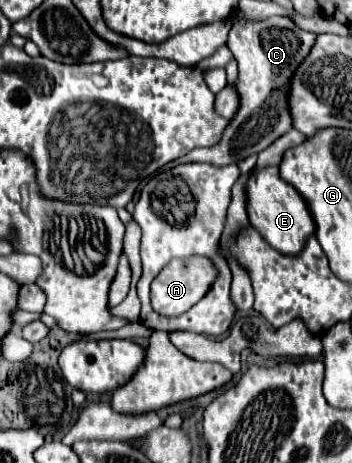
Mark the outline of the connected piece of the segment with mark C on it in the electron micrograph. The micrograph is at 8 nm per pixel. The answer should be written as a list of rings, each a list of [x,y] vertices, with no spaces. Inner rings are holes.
[[[270,17],[266,21],[238,21],[232,25],[228,35],[228,47],[238,61],[238,99],[240,107],[232,119],[242,119],[242,133],[234,131],[232,127],[222,133],[222,139],[212,147],[194,149],[182,159],[176,159],[150,177],[140,181],[133,202],[137,202],[143,187],[150,179],[162,171],[185,163],[210,163],[216,167],[234,165],[250,155],[258,155],[266,147],[270,147],[278,137],[292,129],[292,115],[290,115],[290,83],[300,67],[300,61],[308,57],[312,45],[316,43],[316,33],[304,31],[296,27],[288,17]]]

